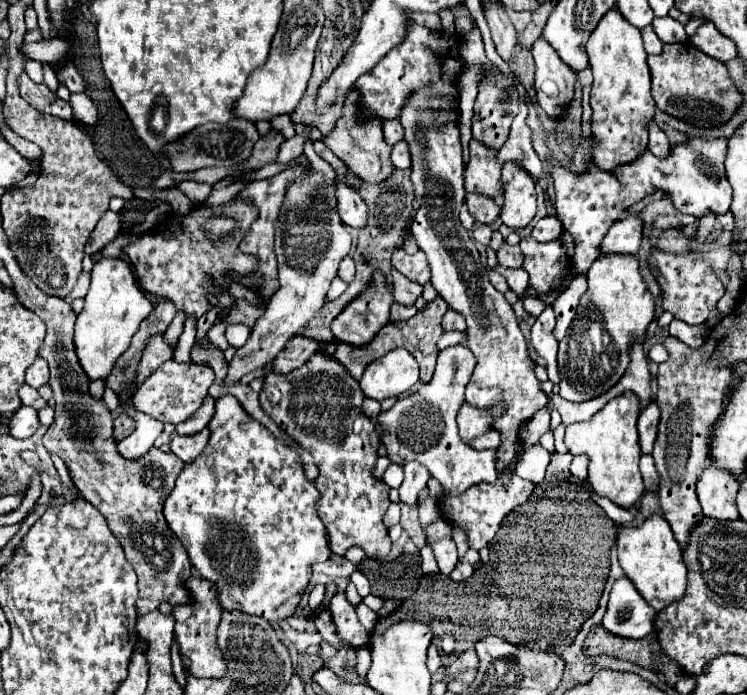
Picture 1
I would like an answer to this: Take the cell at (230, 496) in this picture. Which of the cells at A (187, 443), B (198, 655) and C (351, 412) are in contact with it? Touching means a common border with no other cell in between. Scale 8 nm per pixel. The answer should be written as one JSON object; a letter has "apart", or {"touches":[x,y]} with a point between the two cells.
{"A":{"touches":[202,449]},"B":{"touches":[215,591]},"C":{"touches":[320,517]}}

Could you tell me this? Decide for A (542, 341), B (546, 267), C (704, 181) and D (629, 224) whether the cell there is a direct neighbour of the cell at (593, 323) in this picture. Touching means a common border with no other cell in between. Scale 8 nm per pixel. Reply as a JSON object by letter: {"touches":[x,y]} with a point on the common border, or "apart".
{"A":{"touches":[556,363]},"B":"apart","C":{"touches":[589,267]},"D":{"touches":[618,253]}}

